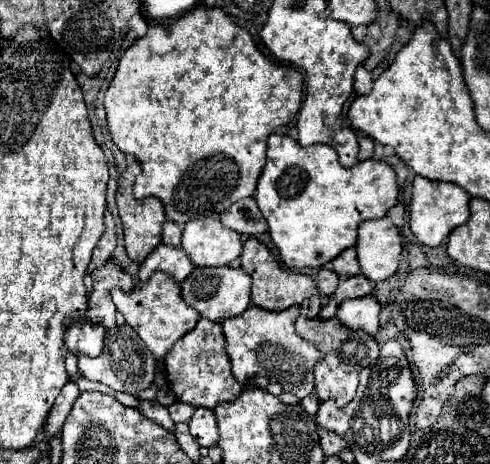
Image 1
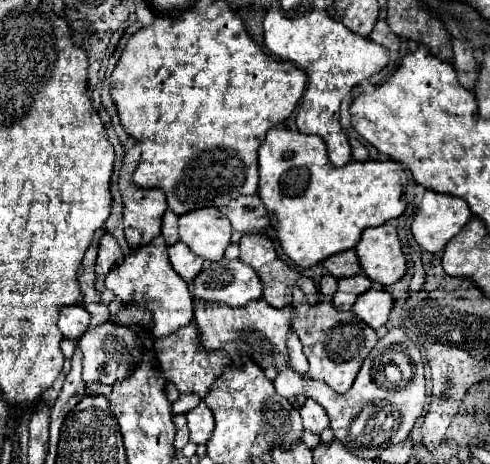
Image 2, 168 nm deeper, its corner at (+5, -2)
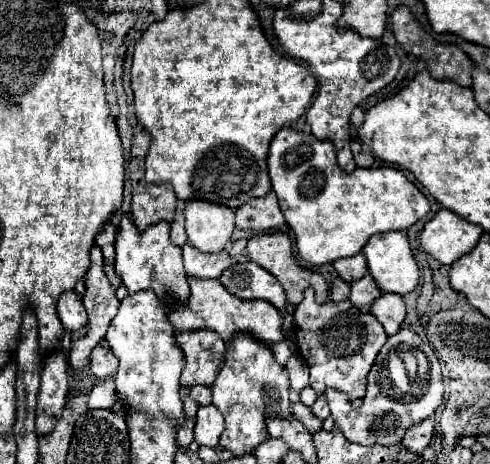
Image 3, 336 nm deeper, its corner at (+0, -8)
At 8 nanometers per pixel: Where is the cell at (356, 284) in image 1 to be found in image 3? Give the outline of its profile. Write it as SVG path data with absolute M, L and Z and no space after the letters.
M367 274L367 276L363 276L361 280L357 280L357 282L351 284L349 302L351 302L353 306L357 306L361 312L369 312L371 302L373 302L375 298L379 298L379 296L381 296L381 290L377 288L375 280Z

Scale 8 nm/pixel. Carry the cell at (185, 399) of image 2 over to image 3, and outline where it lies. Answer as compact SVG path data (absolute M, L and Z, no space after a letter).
M195 386L195 388L191 388L189 396L191 396L199 406L207 406L207 404L211 404L211 388Z

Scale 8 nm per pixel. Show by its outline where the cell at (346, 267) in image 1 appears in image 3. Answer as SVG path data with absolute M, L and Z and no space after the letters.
M359 252L355 256L349 256L349 258L341 258L341 260L335 260L333 262L337 274L345 280L345 282L355 282L355 280L361 280L369 270L367 270L367 262L365 262L365 256Z

